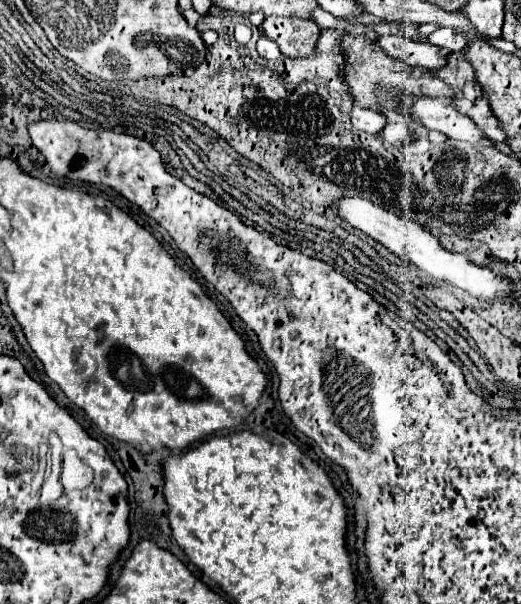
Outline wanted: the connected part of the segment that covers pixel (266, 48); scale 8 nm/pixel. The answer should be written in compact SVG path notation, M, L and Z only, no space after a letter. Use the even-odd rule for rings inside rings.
M264 34L258 38L256 48L258 48L258 54L260 54L262 58L266 58L266 60L274 60L274 58L280 58L280 56L282 56L278 44L276 44L274 40L270 40L268 36L264 36Z

